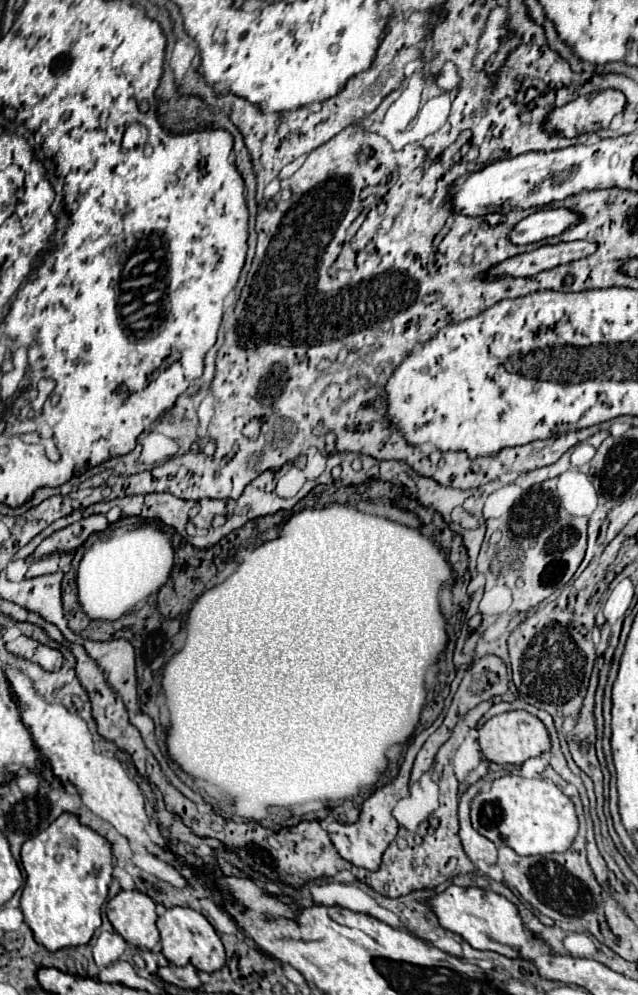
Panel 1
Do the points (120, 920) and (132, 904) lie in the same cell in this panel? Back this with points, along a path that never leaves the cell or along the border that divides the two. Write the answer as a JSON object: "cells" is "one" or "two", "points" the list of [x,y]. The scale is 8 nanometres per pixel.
{"cells":"one","points":[[128,912]]}

